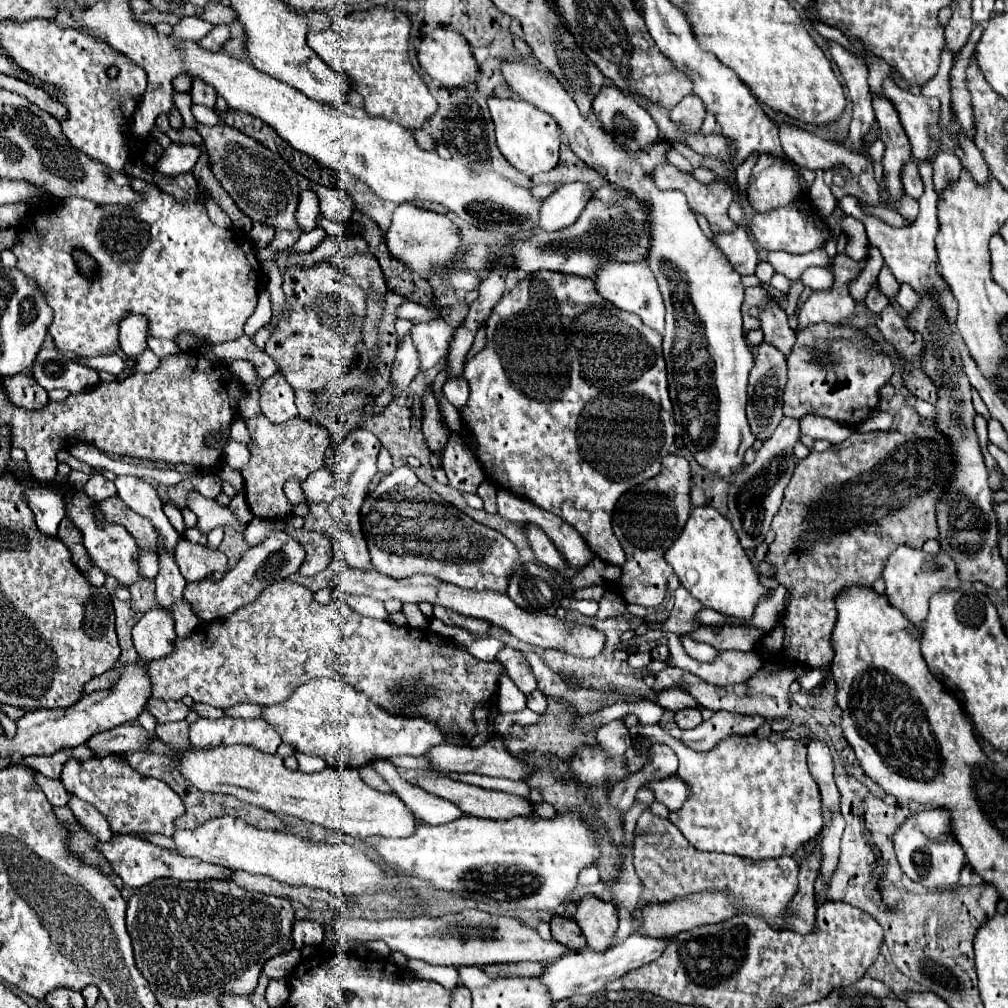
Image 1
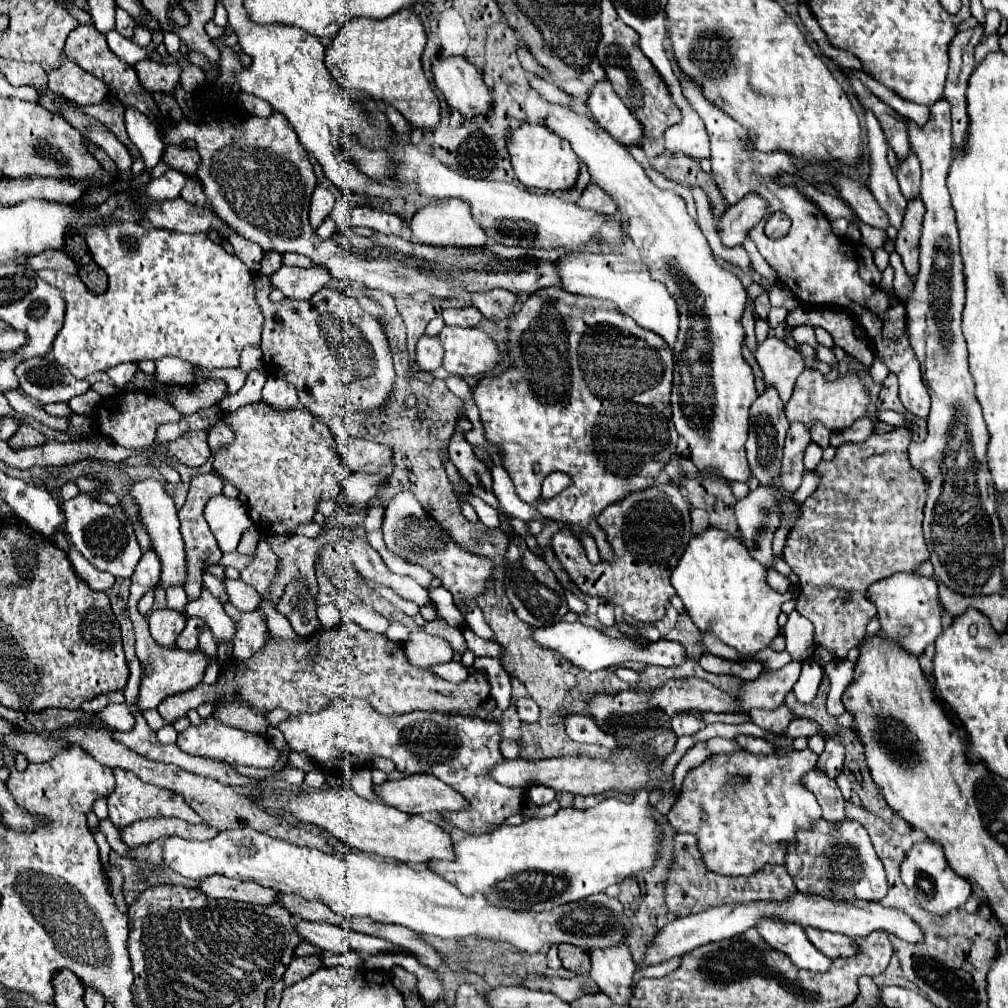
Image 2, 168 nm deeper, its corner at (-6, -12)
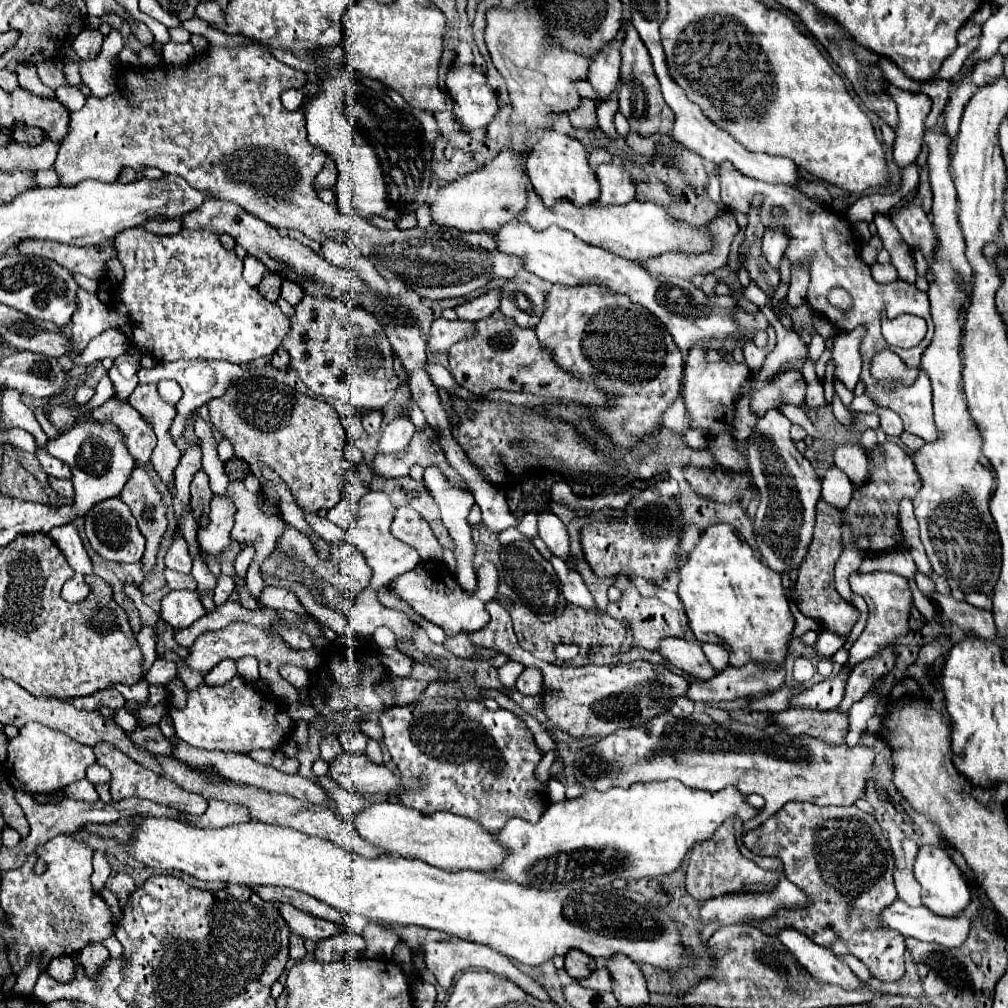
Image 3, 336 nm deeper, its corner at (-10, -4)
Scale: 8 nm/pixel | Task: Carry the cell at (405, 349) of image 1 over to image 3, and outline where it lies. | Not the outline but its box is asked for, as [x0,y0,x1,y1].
[428,319,474,353]

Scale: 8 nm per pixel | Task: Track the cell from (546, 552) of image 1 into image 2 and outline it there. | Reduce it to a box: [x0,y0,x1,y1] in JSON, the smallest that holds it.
[552,483,692,623]

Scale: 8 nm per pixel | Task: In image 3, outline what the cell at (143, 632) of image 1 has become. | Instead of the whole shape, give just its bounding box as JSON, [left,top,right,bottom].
[160,591,204,629]

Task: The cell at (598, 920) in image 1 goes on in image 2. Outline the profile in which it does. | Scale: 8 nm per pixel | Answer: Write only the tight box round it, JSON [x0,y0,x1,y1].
[590,945,636,1007]

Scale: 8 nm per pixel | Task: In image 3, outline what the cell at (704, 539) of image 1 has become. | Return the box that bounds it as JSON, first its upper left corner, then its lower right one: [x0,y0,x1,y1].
[678,525,794,667]

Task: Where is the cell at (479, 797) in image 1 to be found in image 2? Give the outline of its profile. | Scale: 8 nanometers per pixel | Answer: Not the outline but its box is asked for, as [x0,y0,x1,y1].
[374,773,466,815]

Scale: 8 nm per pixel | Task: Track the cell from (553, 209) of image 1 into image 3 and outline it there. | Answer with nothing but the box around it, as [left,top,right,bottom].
[596,165,634,205]

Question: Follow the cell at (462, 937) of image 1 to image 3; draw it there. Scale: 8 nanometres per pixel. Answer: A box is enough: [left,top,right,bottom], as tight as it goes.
[278,903,346,943]

